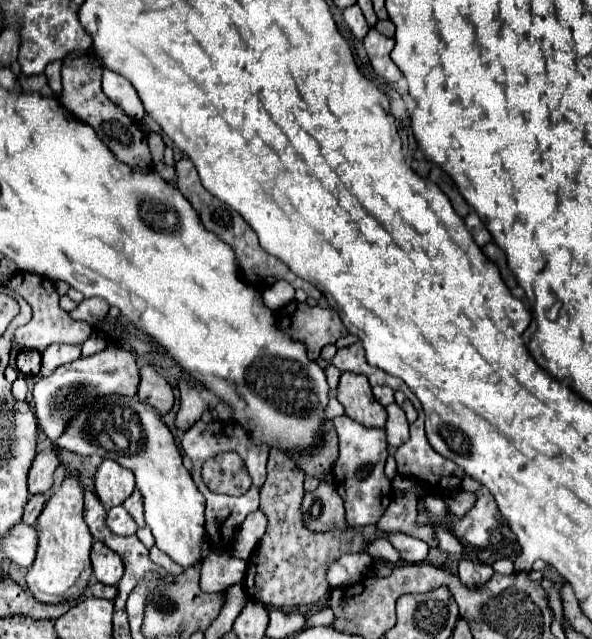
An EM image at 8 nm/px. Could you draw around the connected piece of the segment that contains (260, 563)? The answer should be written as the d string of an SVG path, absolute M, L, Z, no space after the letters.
M271 450L267 464L267 480L261 486L261 510L269 524L261 538L255 554L247 562L243 588L249 598L263 602L273 608L293 608L301 604L321 604L327 600L329 566L343 554L355 552L353 542L357 534L357 552L367 548L367 542L357 530L331 530L331 532L309 532L301 518L303 500L303 470L279 450Z

